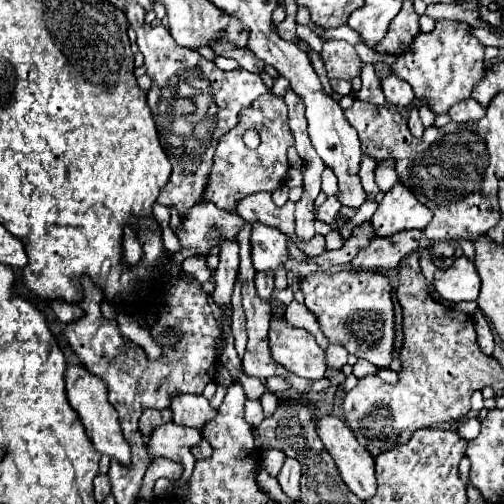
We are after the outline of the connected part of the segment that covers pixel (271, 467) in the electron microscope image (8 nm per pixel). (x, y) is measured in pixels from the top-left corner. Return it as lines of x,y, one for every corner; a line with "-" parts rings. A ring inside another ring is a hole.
267,449
267,451
265,451
265,463
267,463
267,471
269,471
273,477
277,477
277,475
279,475
283,461
285,461
283,451
279,451
279,449

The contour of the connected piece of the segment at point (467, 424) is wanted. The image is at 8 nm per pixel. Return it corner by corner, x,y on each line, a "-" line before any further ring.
473,417
473,419
465,419
465,421
461,423
461,427
457,429
457,433
459,433
463,439
471,441
471,439
479,433
479,419
477,419
477,417

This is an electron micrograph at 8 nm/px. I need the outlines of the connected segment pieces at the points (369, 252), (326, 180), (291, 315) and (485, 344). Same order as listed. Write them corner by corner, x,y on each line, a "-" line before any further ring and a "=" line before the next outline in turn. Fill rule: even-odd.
419,229
395,233
391,237
373,237
369,247
363,249
351,263
363,269
397,267
401,259
419,249
419,239
421,239
=
326,167
322,173
321,190
327,195
336,195
338,192
338,179
334,172
=
293,301
287,311
285,311
285,321
289,321
289,325
295,325
299,329
305,329
309,333
313,333
317,345
325,351
329,347
329,341
325,341
325,335
321,333
319,325
317,325
317,319
313,319
313,315
309,313
309,309
305,309
301,303
=
477,311
473,315
473,321
475,321
475,331
477,331
477,341
479,341
479,347
485,355
493,355
493,349
495,349
495,335
485,319
485,315
481,311

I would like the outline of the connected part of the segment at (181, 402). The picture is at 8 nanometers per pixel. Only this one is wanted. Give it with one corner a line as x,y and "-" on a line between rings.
179,395
171,403
173,407
173,421
177,425
203,429
209,421
217,417
217,409
203,395

